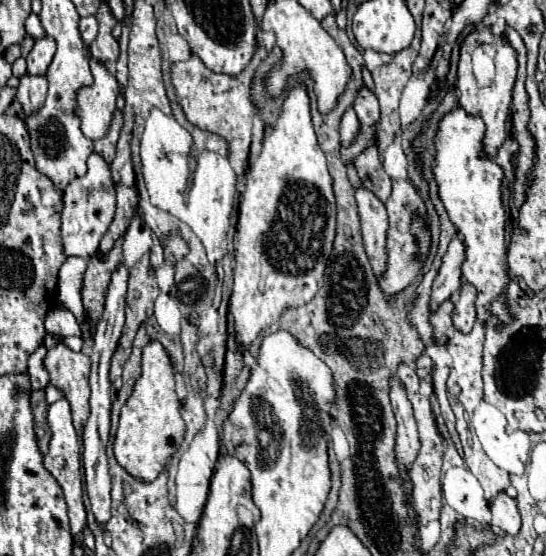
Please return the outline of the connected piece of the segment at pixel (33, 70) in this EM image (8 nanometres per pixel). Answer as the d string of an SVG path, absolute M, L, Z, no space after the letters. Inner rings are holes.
M51 36L37 38L33 50L27 56L27 74L33 74L33 76L45 74L53 54L55 54L55 40Z

